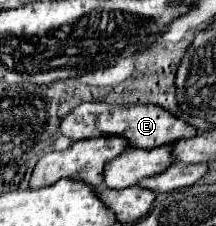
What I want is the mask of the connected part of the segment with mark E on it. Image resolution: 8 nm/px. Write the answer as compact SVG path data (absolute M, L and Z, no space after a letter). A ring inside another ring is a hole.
M81 103L67 117L63 117L59 131L71 141L99 135L119 135L127 139L131 147L139 149L153 149L195 135L195 129L191 125L187 125L179 117L173 117L169 111L157 105L109 105L109 103Z

